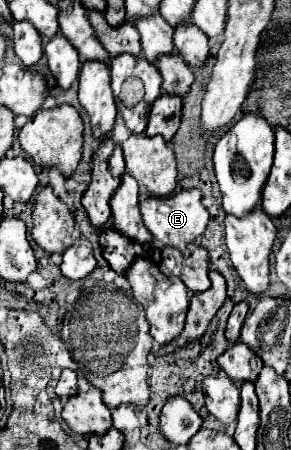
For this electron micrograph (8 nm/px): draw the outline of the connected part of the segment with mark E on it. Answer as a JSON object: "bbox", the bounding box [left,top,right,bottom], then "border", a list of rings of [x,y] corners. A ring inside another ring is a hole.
{"bbox":[140,188,210,256],"border":[[[192,188],[192,190],[182,190],[182,192],[178,192],[174,196],[168,196],[168,198],[150,196],[150,198],[140,202],[140,212],[142,212],[144,224],[150,230],[150,234],[158,240],[158,244],[178,248],[184,256],[188,256],[188,248],[186,246],[190,242],[194,242],[198,236],[204,234],[204,230],[208,226],[208,220],[210,220],[210,214],[202,206],[200,198],[202,198],[200,190]]]}

